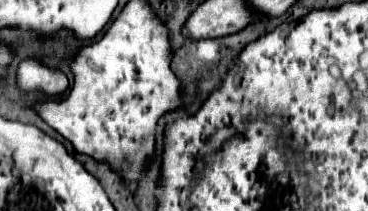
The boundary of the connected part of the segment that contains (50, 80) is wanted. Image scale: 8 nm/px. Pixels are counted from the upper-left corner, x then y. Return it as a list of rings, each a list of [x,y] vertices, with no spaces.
[[[27,60],[19,66],[17,80],[23,90],[43,90],[47,94],[65,92],[69,86],[69,80],[61,70],[49,70],[35,60]]]

